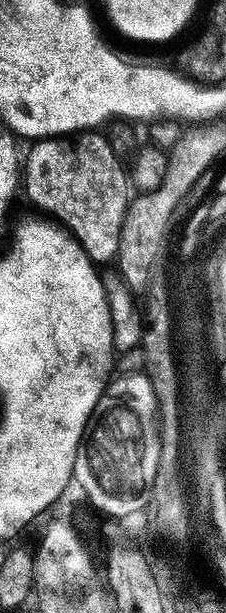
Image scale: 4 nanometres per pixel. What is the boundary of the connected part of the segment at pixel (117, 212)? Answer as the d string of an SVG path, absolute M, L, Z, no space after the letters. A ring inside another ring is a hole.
M80 132L74 136L40 138L31 151L26 151L21 166L21 186L27 189L27 198L35 206L40 206L44 215L58 222L68 230L81 244L81 248L90 256L91 261L102 264L116 257L119 252L119 233L123 217L127 211L129 193L129 174L121 163L120 155L113 152L111 143L99 132Z

